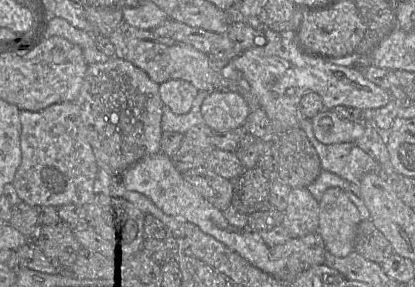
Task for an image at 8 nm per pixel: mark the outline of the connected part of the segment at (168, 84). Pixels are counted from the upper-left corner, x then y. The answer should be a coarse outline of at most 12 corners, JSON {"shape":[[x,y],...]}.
{"shape":[[182,79],[159,84],[163,104],[177,115],[191,110],[198,92]]}

